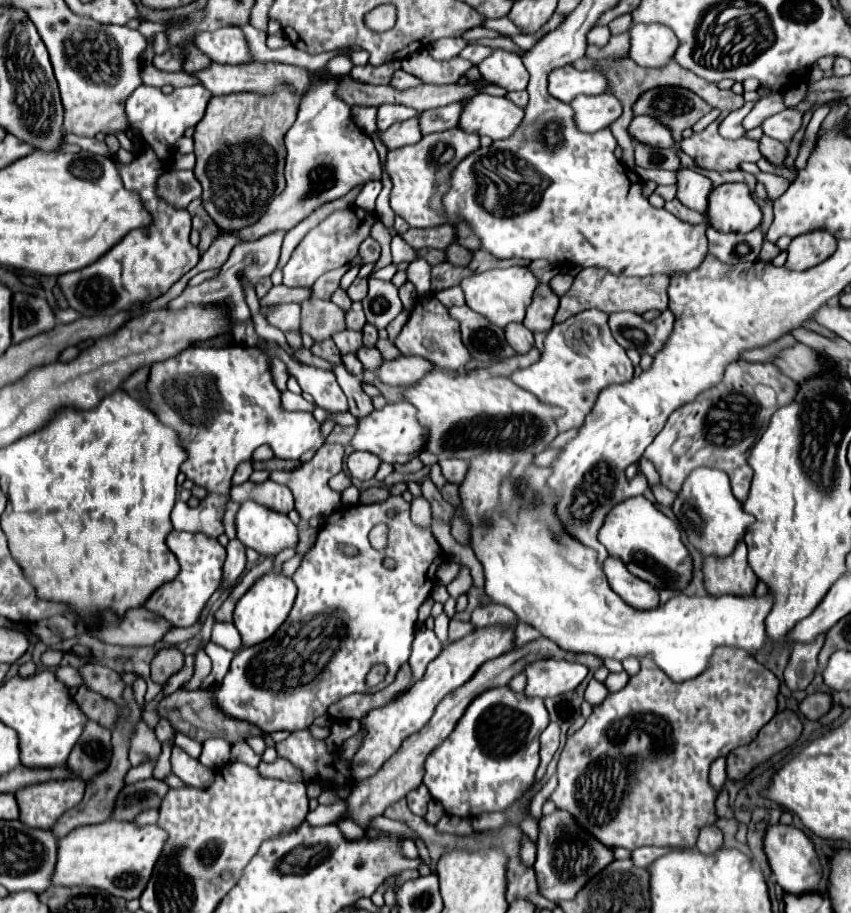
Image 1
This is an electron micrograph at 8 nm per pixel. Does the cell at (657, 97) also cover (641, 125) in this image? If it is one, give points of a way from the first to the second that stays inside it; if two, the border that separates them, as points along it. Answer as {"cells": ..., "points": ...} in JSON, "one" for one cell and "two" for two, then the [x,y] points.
{"cells":"two","points":[[635,115],[653,116],[656,120],[659,120],[660,122],[663,122],[666,126],[669,126],[672,129],[675,138],[675,143]]}

